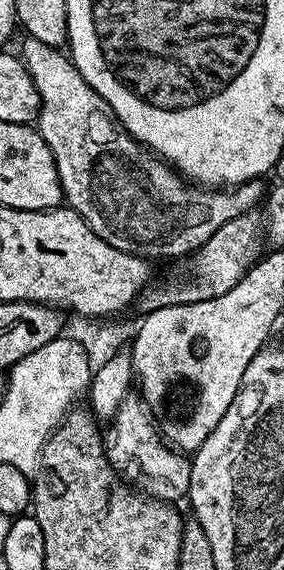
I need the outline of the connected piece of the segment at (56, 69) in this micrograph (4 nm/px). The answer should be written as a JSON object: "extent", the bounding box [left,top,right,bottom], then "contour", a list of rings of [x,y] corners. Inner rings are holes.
{"extent":[20,37,263,261],"contour":[[[29,37],[23,40],[20,58],[41,99],[36,126],[54,158],[65,202],[77,215],[84,217],[96,237],[108,241],[112,249],[140,255],[147,261],[170,259],[173,255],[189,256],[197,252],[204,241],[208,241],[208,237],[212,237],[212,233],[216,233],[216,229],[224,225],[224,221],[245,215],[263,202],[262,179],[249,179],[233,189],[203,189],[183,181],[169,162],[155,157],[127,131],[122,130],[103,99],[80,77],[69,54],[63,53],[59,48],[44,45],[44,41]]]}

